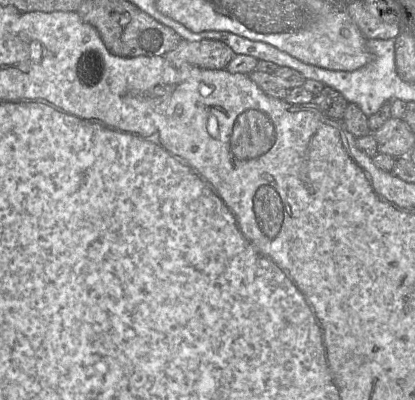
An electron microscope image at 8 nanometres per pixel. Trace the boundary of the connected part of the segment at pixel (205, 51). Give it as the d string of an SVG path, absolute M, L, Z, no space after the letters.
M182 39L173 50L164 55L164 58L174 67L191 64L202 69L222 70L234 56L232 49L218 40Z

